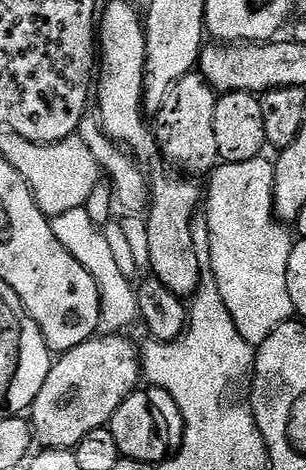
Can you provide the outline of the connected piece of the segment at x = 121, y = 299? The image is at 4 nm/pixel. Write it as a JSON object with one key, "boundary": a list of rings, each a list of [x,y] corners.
{"boundary":[[[85,207],[71,209],[70,212],[53,217],[51,222],[55,241],[59,241],[59,245],[63,245],[63,249],[67,249],[67,253],[71,253],[71,257],[75,257],[75,261],[79,261],[79,265],[83,265],[83,269],[87,269],[91,277],[95,277],[95,285],[101,298],[100,330],[105,333],[121,333],[124,332],[124,327],[131,326],[133,322],[136,324],[139,312],[134,284],[127,277],[123,277],[111,248],[107,246],[104,230],[91,221],[87,209]]]}

